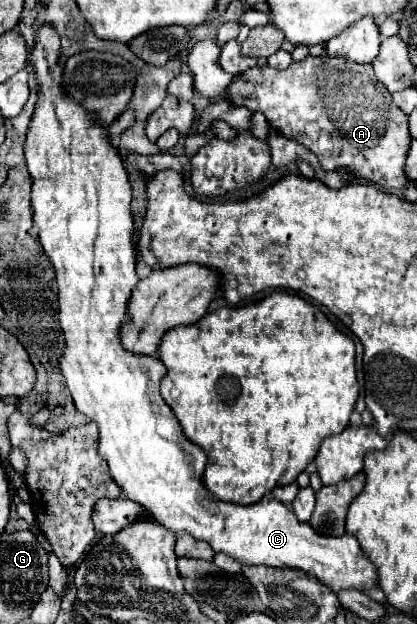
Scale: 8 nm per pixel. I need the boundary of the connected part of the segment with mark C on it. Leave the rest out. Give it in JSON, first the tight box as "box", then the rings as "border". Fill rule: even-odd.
{"box":[25,29,377,591],"border":[[[51,29],[39,33],[39,41],[31,53],[31,63],[37,73],[39,101],[27,131],[25,157],[27,167],[33,177],[31,201],[35,205],[35,225],[39,229],[39,243],[47,253],[57,279],[59,297],[59,323],[65,335],[65,349],[59,357],[59,369],[67,381],[75,407],[91,421],[99,425],[99,455],[107,461],[109,471],[117,485],[123,489],[125,497],[141,503],[153,517],[163,521],[173,533],[187,531],[195,539],[207,541],[213,551],[231,555],[233,559],[247,565],[291,565],[305,573],[311,573],[323,581],[329,589],[357,589],[367,591],[377,587],[377,569],[363,557],[359,543],[351,535],[343,537],[323,537],[295,517],[293,509],[275,501],[273,497],[263,497],[253,505],[225,503],[213,497],[203,485],[203,471],[207,465],[207,453],[191,443],[171,407],[159,395],[159,383],[167,375],[165,365],[151,355],[129,353],[121,345],[119,331],[123,325],[131,323],[127,303],[139,277],[135,273],[135,249],[131,241],[133,217],[131,217],[131,185],[123,159],[107,139],[107,129],[95,121],[93,113],[81,109],[71,99],[59,95],[59,37]],[[43,89],[53,89],[55,95],[45,95]]]}

